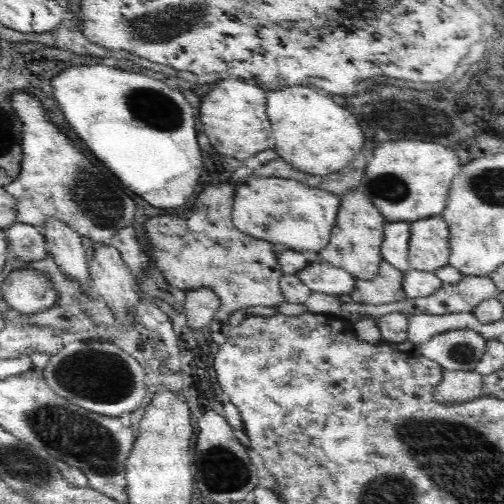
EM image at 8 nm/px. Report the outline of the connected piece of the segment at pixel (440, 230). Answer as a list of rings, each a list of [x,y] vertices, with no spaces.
[[[441,215],[412,223],[409,268],[434,273],[449,264],[449,226]]]

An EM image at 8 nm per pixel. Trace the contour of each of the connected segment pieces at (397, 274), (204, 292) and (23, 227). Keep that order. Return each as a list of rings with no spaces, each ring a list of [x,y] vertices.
[[[383,260],[378,276],[372,281],[356,279],[356,286],[351,294],[352,300],[355,303],[376,305],[404,301],[407,297],[403,287],[404,277],[405,272]]]
[[[192,289],[185,293],[184,313],[187,324],[192,330],[200,330],[202,326],[209,326],[218,310],[218,298],[210,289]]]
[[[16,222],[5,230],[8,234],[9,248],[12,248],[12,256],[15,255],[23,265],[47,256],[45,238],[38,232],[36,226],[29,223]]]

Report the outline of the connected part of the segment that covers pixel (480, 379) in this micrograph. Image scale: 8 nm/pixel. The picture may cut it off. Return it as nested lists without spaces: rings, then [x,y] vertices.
[[[444,370],[442,380],[434,387],[434,399],[438,403],[462,403],[464,400],[479,398],[480,395],[488,396],[490,391],[484,386],[485,376],[475,370]]]

